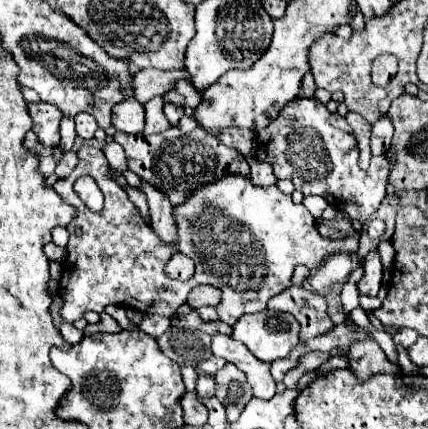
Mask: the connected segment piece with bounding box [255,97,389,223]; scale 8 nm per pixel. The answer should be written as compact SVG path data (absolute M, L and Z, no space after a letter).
M315 97L293 99L283 107L279 117L259 133L261 141L255 155L261 161L271 163L275 177L289 179L303 195L321 195L329 205L341 209L351 219L365 223L385 197L389 161L383 155L373 157L371 167L361 171L357 165L357 139L347 127L349 125L339 113L331 113Z

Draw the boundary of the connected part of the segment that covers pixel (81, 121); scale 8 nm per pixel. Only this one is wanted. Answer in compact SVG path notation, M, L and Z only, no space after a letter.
M77 113L75 115L75 129L77 129L77 135L83 137L83 139L93 139L95 131L97 131L97 121L89 115L89 113Z

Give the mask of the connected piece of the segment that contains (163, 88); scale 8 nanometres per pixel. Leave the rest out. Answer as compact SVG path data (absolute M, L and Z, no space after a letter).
M143 69L133 75L133 91L139 103L147 103L151 97L165 95L167 91L175 89L179 79L189 79L189 73L183 69L173 71L159 71L159 69Z

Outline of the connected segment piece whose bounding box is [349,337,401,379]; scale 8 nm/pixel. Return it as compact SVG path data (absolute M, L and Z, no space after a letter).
M373 337L361 339L357 343L351 343L349 349L351 349L349 367L361 379L367 379L369 375L375 375L375 373L399 373L401 371L399 365L393 365L385 357L383 349L377 345L377 341Z

